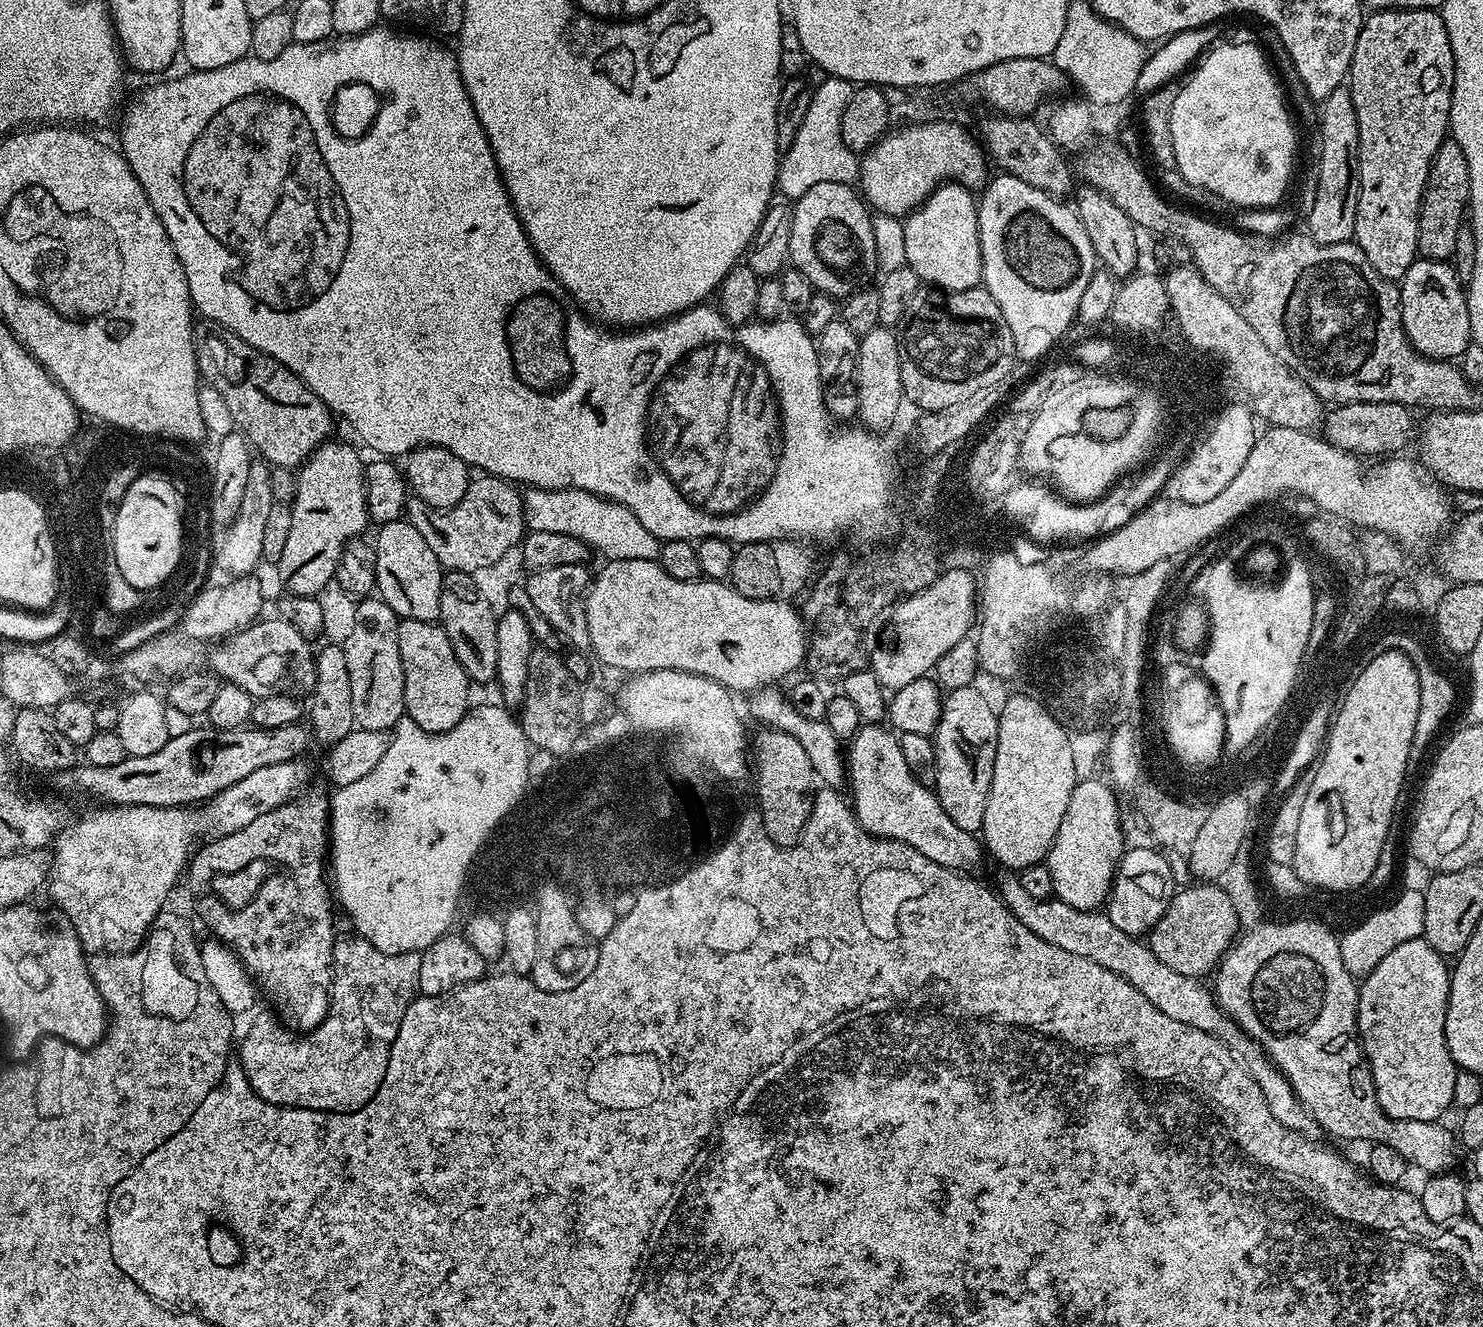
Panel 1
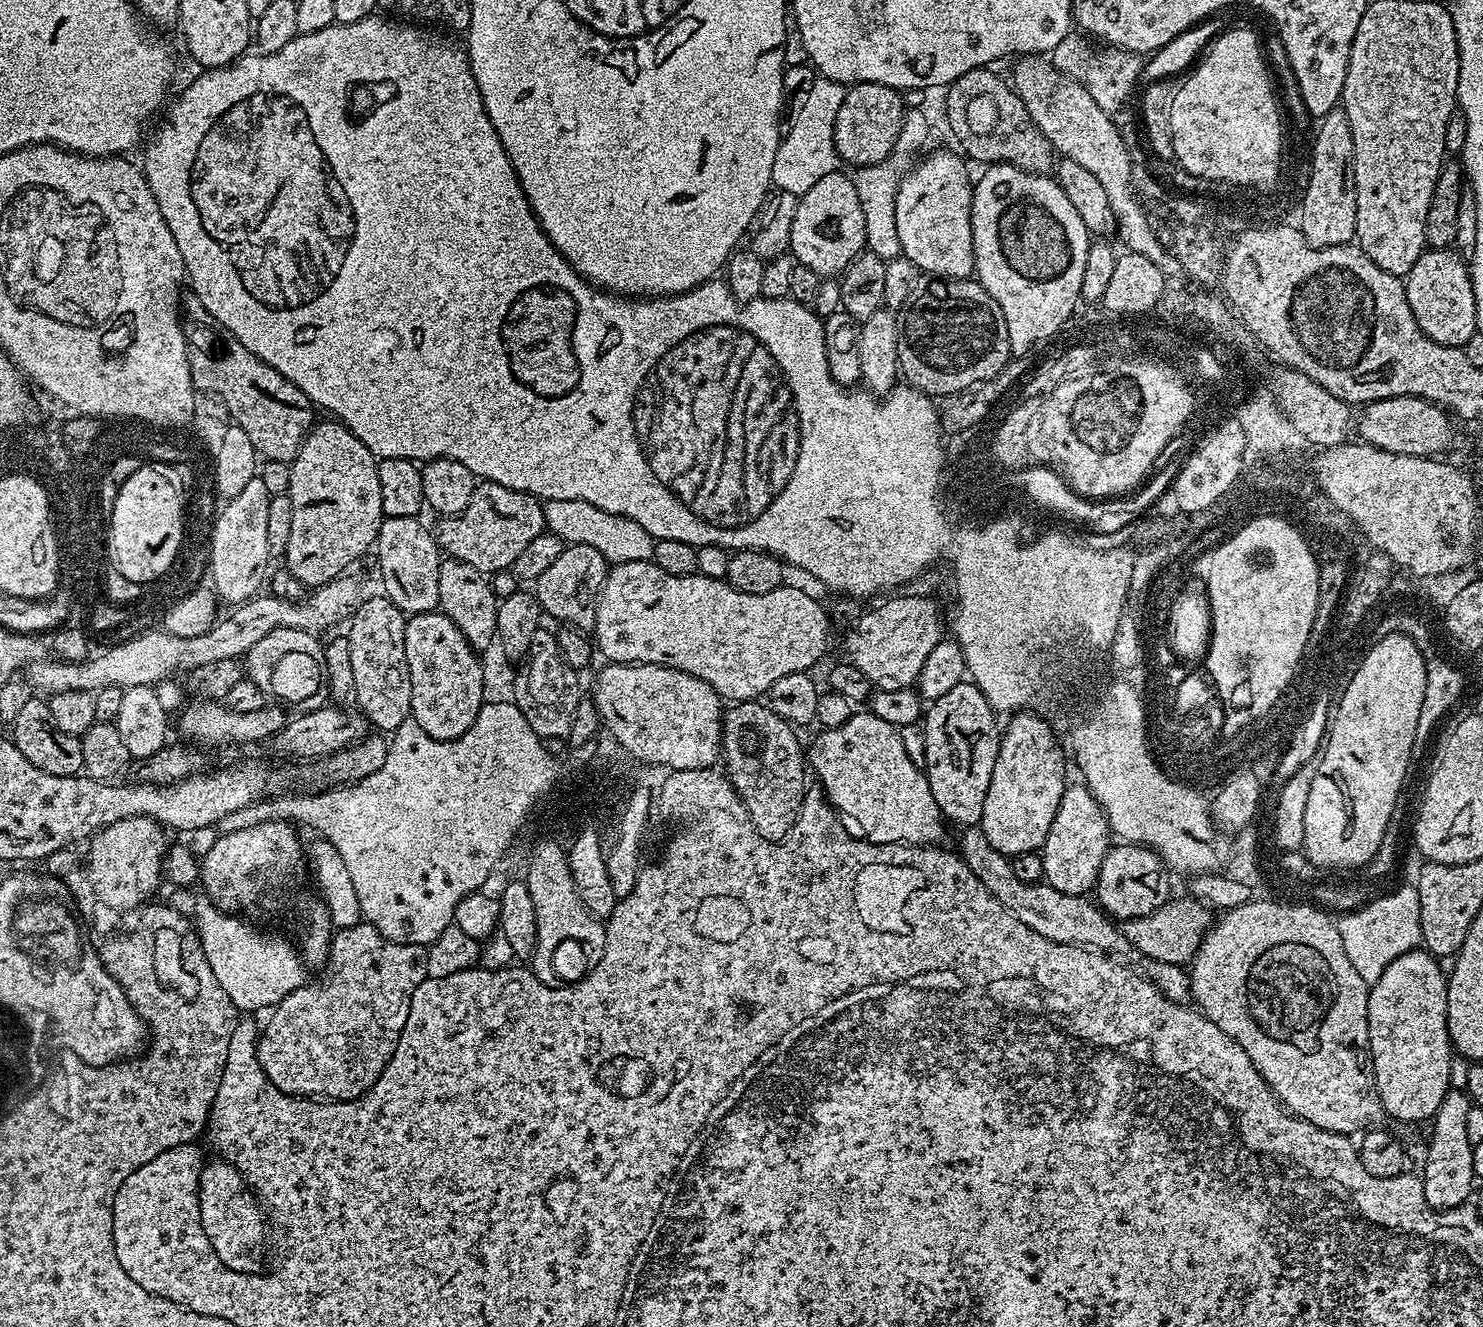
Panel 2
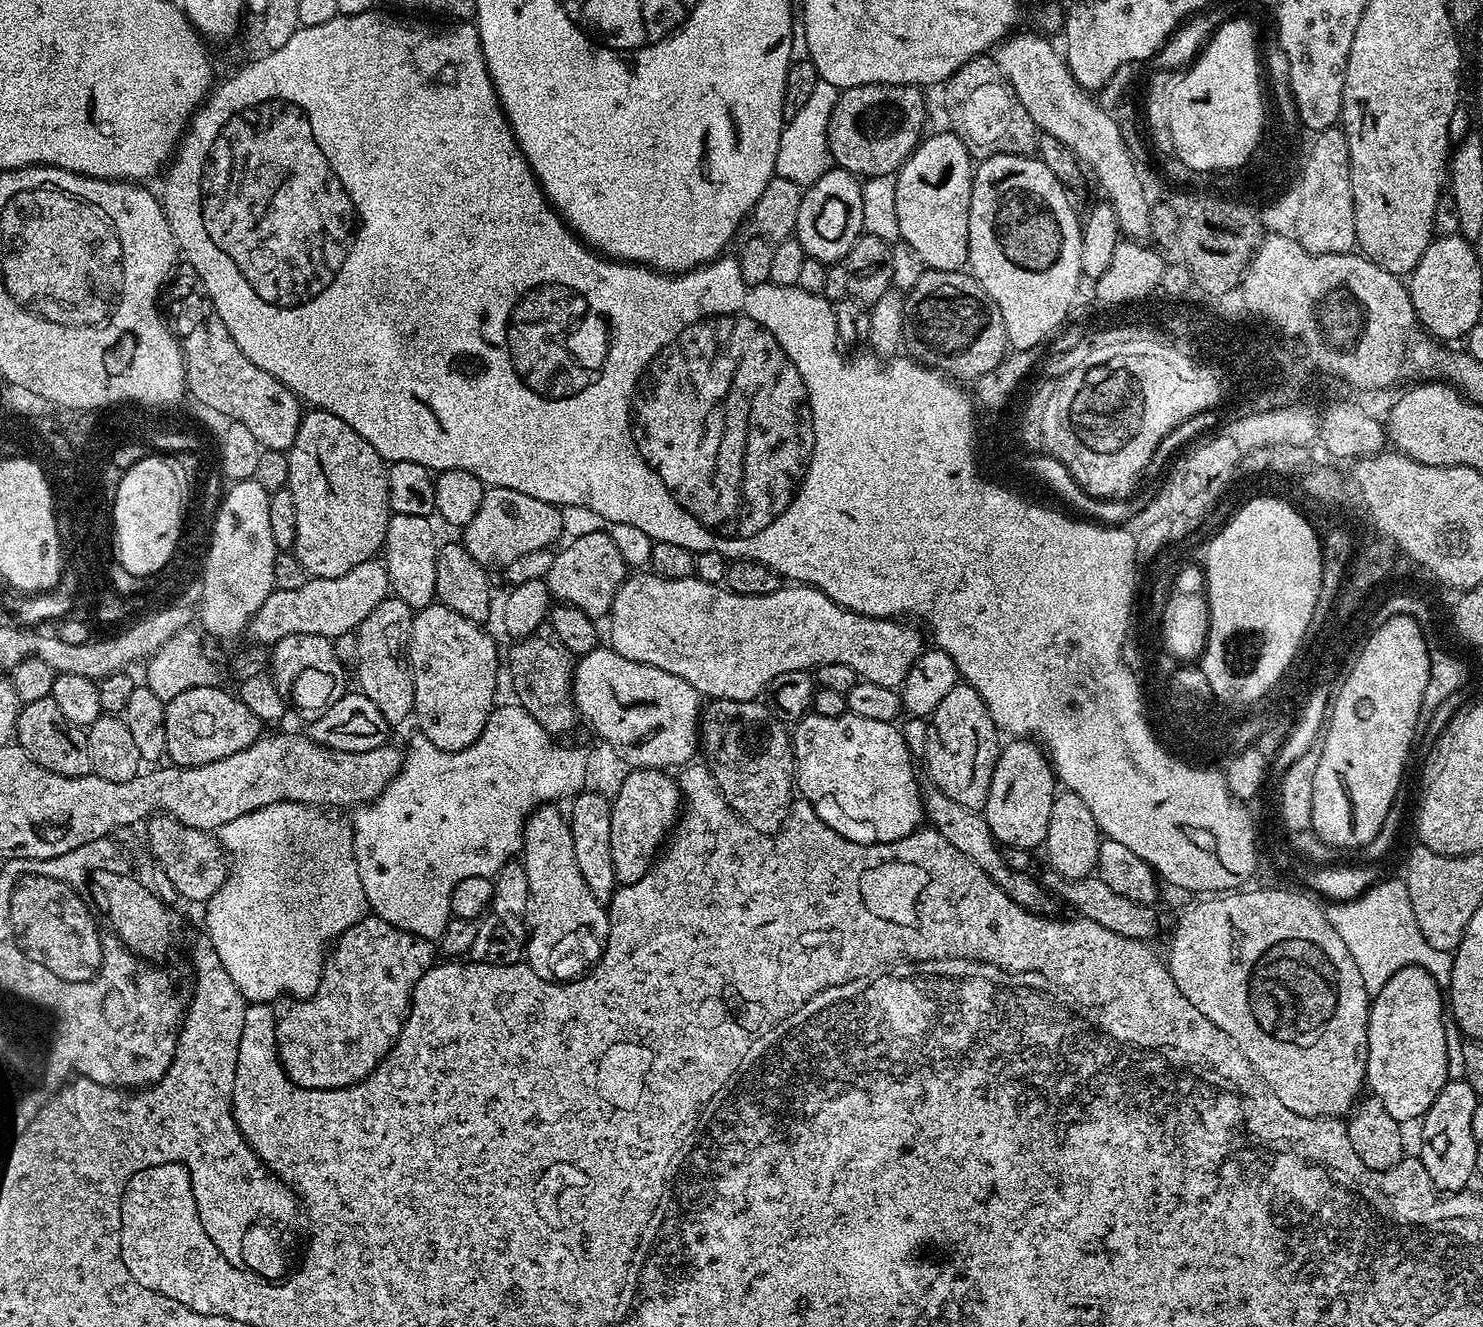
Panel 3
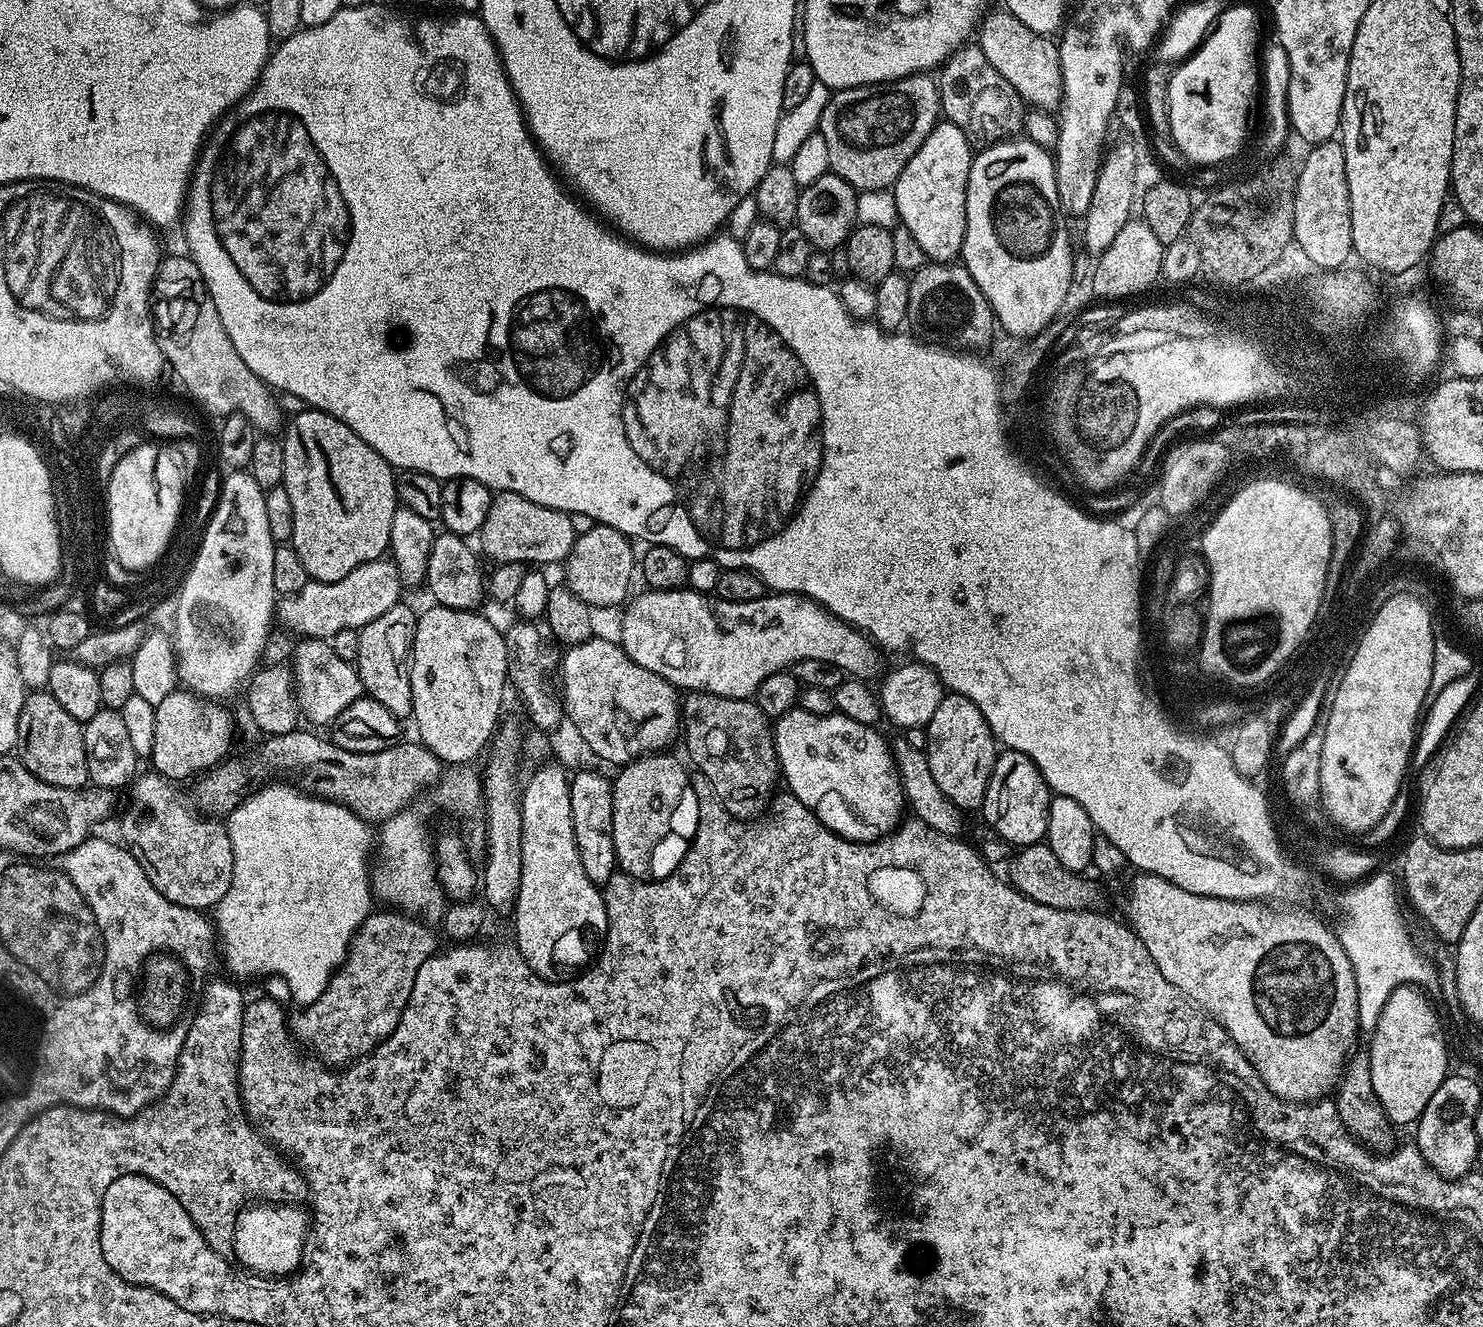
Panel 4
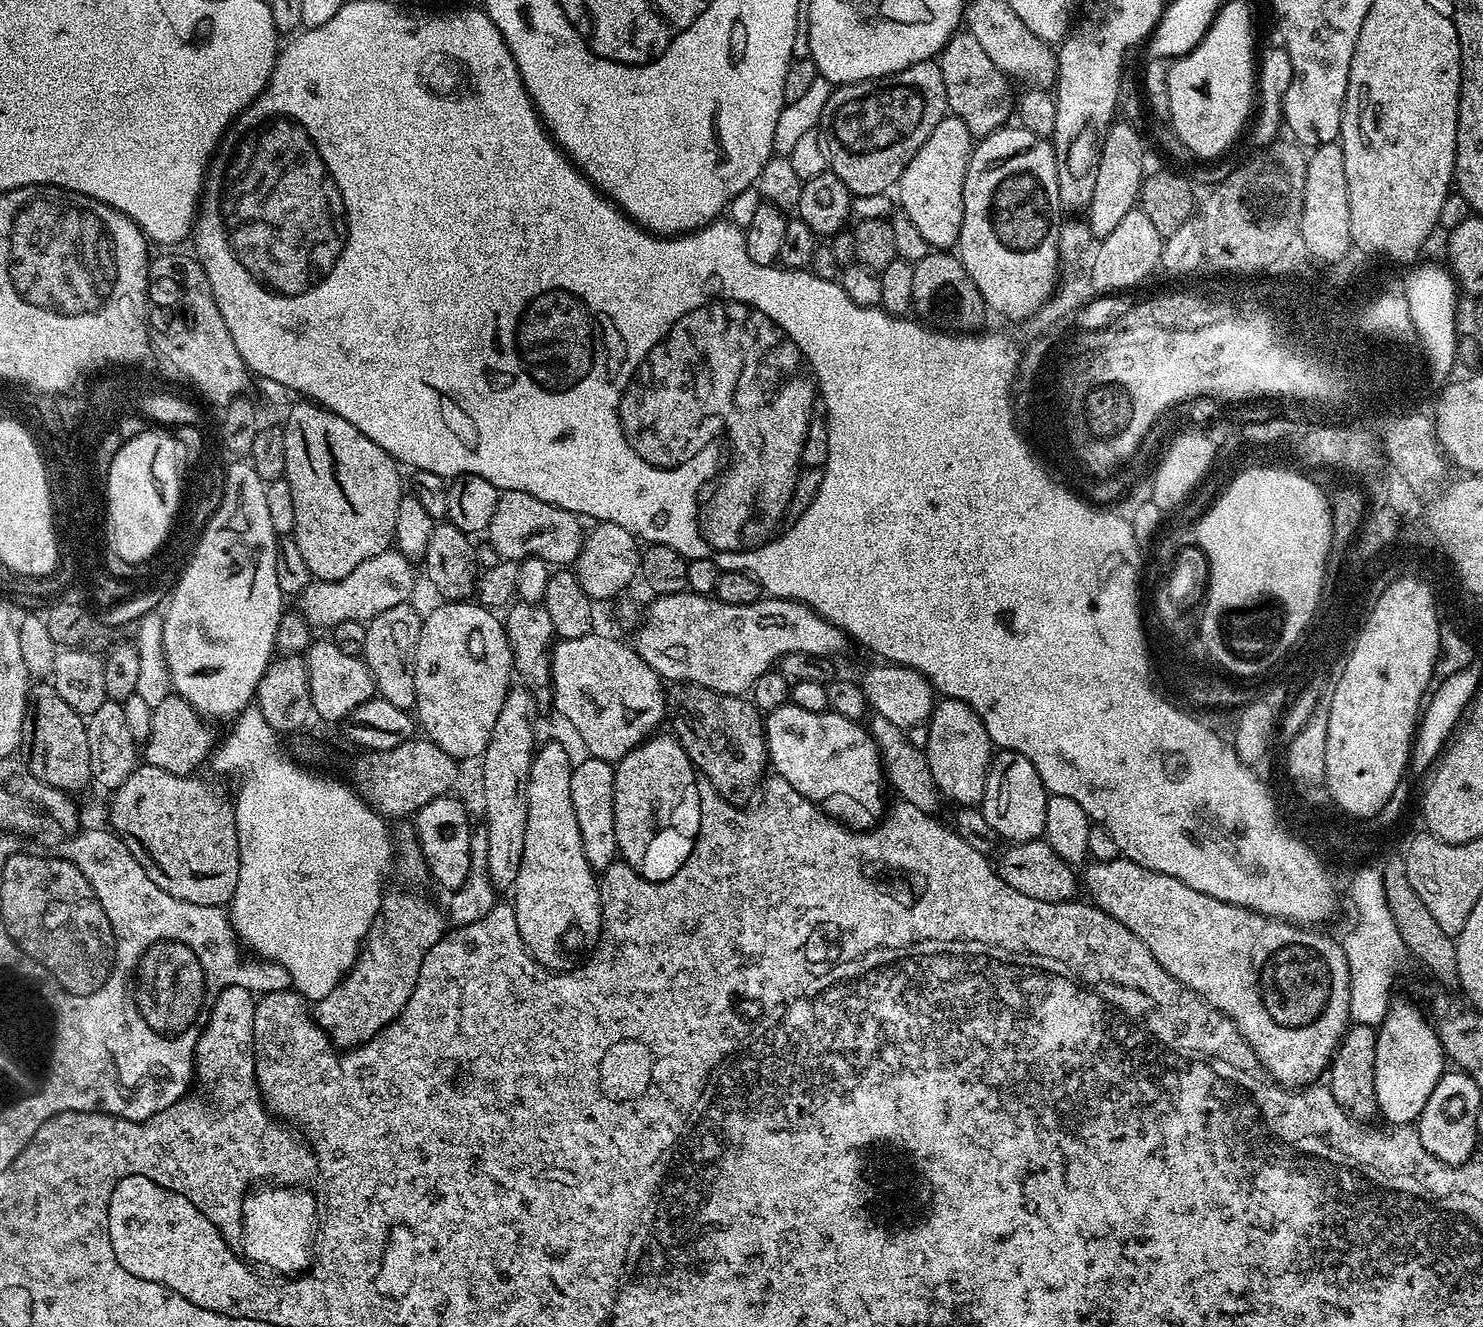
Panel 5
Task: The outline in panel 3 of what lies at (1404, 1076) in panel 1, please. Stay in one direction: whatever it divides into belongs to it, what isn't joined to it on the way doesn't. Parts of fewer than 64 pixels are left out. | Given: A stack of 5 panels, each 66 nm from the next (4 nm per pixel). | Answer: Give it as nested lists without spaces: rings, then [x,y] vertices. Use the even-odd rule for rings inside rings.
[[[1417,964],[1414,966],[1406,966],[1402,970],[1398,970],[1398,974],[1394,974],[1394,978],[1390,978],[1390,982],[1386,982],[1386,986],[1382,986],[1382,990],[1375,993],[1371,997],[1370,1007],[1368,1009],[1368,1075],[1366,1077],[1367,1087],[1370,1089],[1371,1095],[1377,1096],[1382,1102],[1382,1106],[1386,1106],[1386,1114],[1390,1114],[1390,1118],[1407,1122],[1407,1120],[1419,1121],[1430,1110],[1430,1106],[1434,1102],[1434,1098],[1438,1098],[1438,1094],[1442,1090],[1442,1086],[1448,1083],[1450,1073],[1448,1073],[1448,1028],[1443,1020],[1443,1014],[1446,1011],[1446,996],[1442,993],[1441,985],[1425,968],[1419,968]]]

